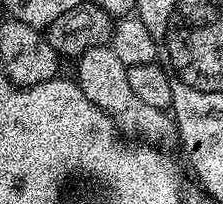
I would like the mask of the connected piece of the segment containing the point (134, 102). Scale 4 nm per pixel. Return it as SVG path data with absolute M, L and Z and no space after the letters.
M108 44L96 45L82 53L76 58L77 74L75 80L78 87L99 107L109 118L117 125L117 129L123 135L129 133L142 133L142 138L148 139L153 143L165 141L175 133L175 122L166 110L150 107L149 104L143 103L135 91L131 91L131 86L127 83L127 66L115 55L115 51Z

